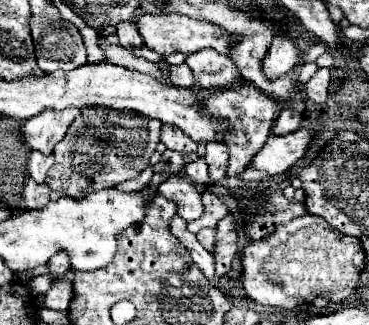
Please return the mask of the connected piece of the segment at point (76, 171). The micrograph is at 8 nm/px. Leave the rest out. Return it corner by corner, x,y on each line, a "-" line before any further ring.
82,109
82,117
78,117
70,133
54,147
56,161
46,177
46,185
66,197
84,199
92,191
102,191
134,179
148,167
160,143
160,129
160,121
142,115
124,115
114,109
112,113
110,109

